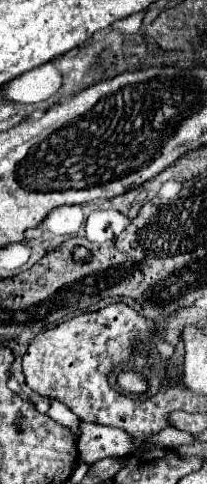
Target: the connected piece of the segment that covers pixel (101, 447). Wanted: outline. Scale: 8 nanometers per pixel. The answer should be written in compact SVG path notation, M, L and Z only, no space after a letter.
M81 423L79 451L83 461L99 461L105 457L121 457L135 449L129 433L115 427L101 427L97 423Z

